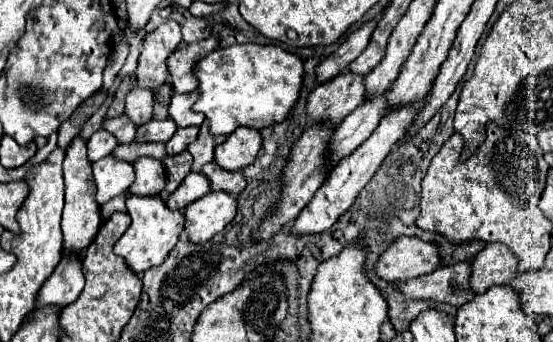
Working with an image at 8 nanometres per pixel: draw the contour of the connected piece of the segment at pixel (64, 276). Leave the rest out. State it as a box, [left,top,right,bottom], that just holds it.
[35,257,85,309]

